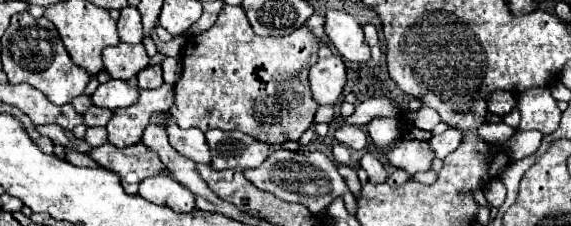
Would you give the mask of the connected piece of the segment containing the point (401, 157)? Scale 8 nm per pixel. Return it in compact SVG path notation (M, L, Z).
M403 138L395 146L389 148L387 158L393 166L403 168L405 172L419 172L419 170L429 170L435 154L431 152L427 142Z

